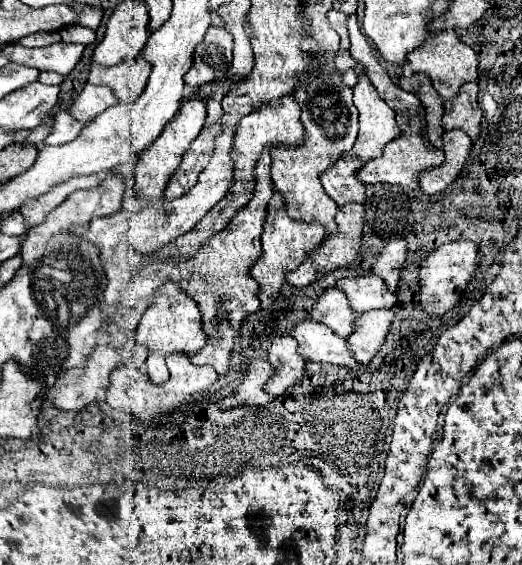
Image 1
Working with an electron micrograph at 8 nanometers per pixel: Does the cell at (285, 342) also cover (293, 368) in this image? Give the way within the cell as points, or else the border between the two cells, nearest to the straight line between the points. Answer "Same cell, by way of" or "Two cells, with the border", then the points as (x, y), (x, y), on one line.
Same cell, by way of (289, 356)

